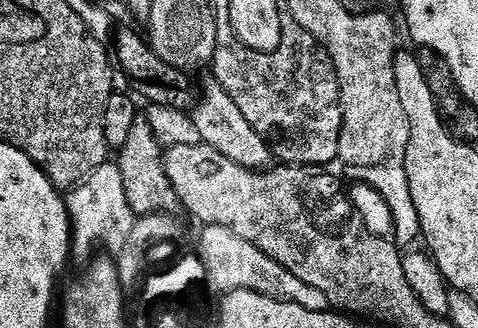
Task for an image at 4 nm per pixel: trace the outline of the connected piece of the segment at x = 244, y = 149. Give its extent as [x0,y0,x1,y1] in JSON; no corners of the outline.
[191,73,274,171]

